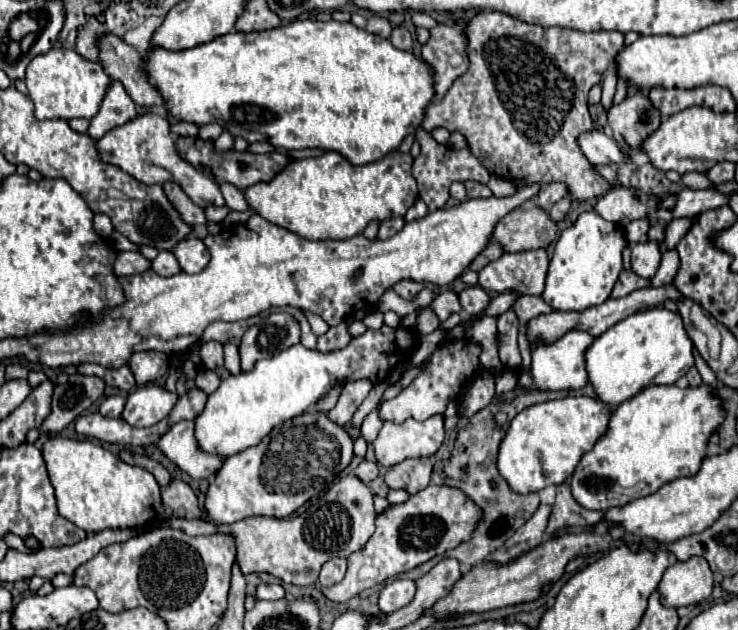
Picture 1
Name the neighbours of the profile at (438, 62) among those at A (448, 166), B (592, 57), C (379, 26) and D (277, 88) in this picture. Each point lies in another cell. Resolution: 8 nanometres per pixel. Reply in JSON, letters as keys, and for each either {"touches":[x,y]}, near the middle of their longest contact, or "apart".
{"A":"apart","B":{"touches":[466,67]},"C":"apart","D":{"touches":[431,75]}}

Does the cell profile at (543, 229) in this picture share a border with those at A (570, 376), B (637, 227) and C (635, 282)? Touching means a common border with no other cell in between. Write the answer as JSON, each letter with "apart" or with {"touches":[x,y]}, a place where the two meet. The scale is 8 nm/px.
{"A":"apart","B":"apart","C":"apart"}

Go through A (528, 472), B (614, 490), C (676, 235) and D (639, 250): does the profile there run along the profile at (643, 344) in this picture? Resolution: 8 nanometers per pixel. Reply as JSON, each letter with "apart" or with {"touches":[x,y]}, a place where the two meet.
{"A":{"touches":[599,399]},"B":{"touches":[644,389]},"C":"apart","D":"apart"}

